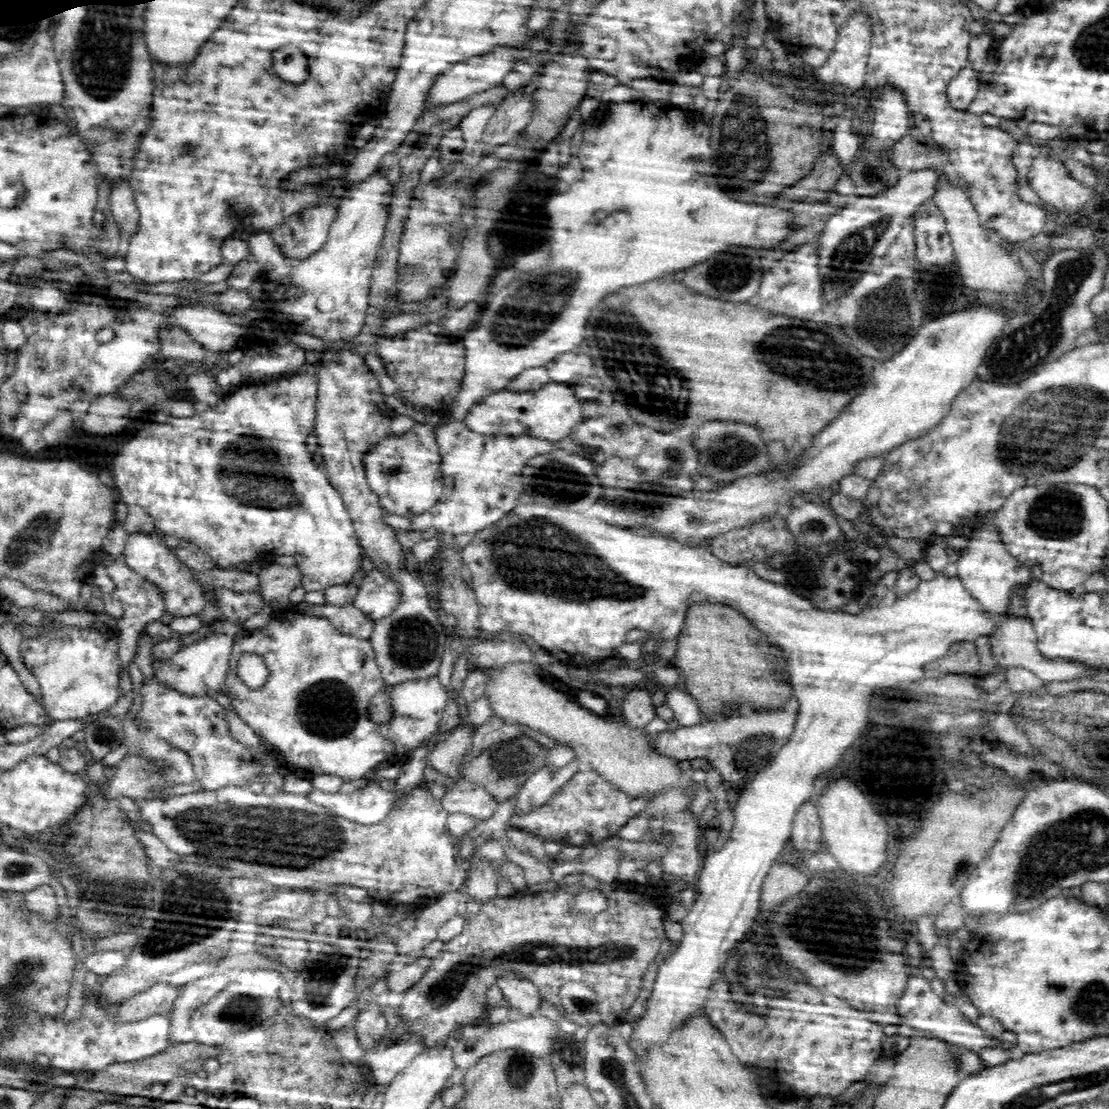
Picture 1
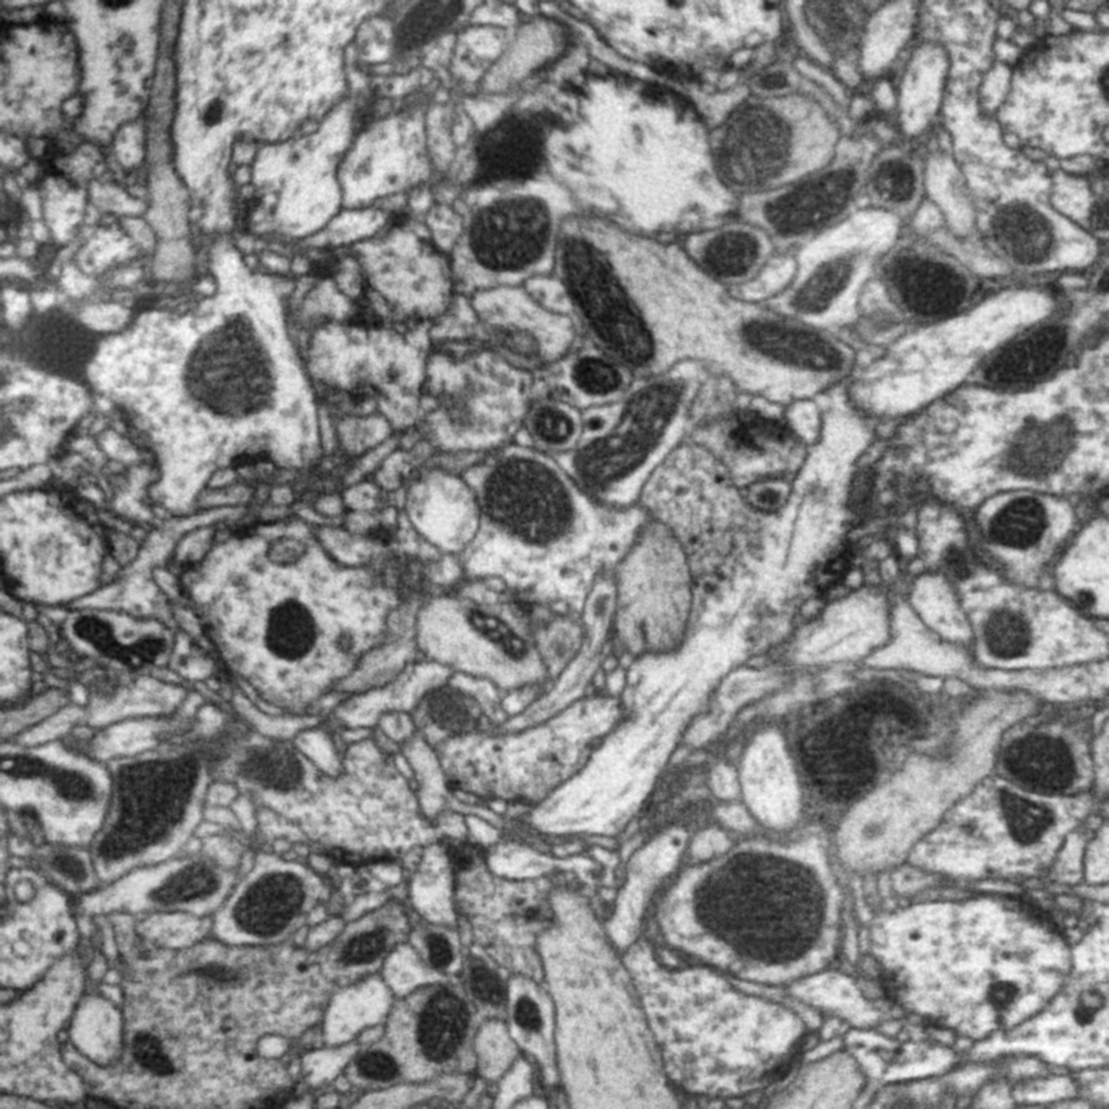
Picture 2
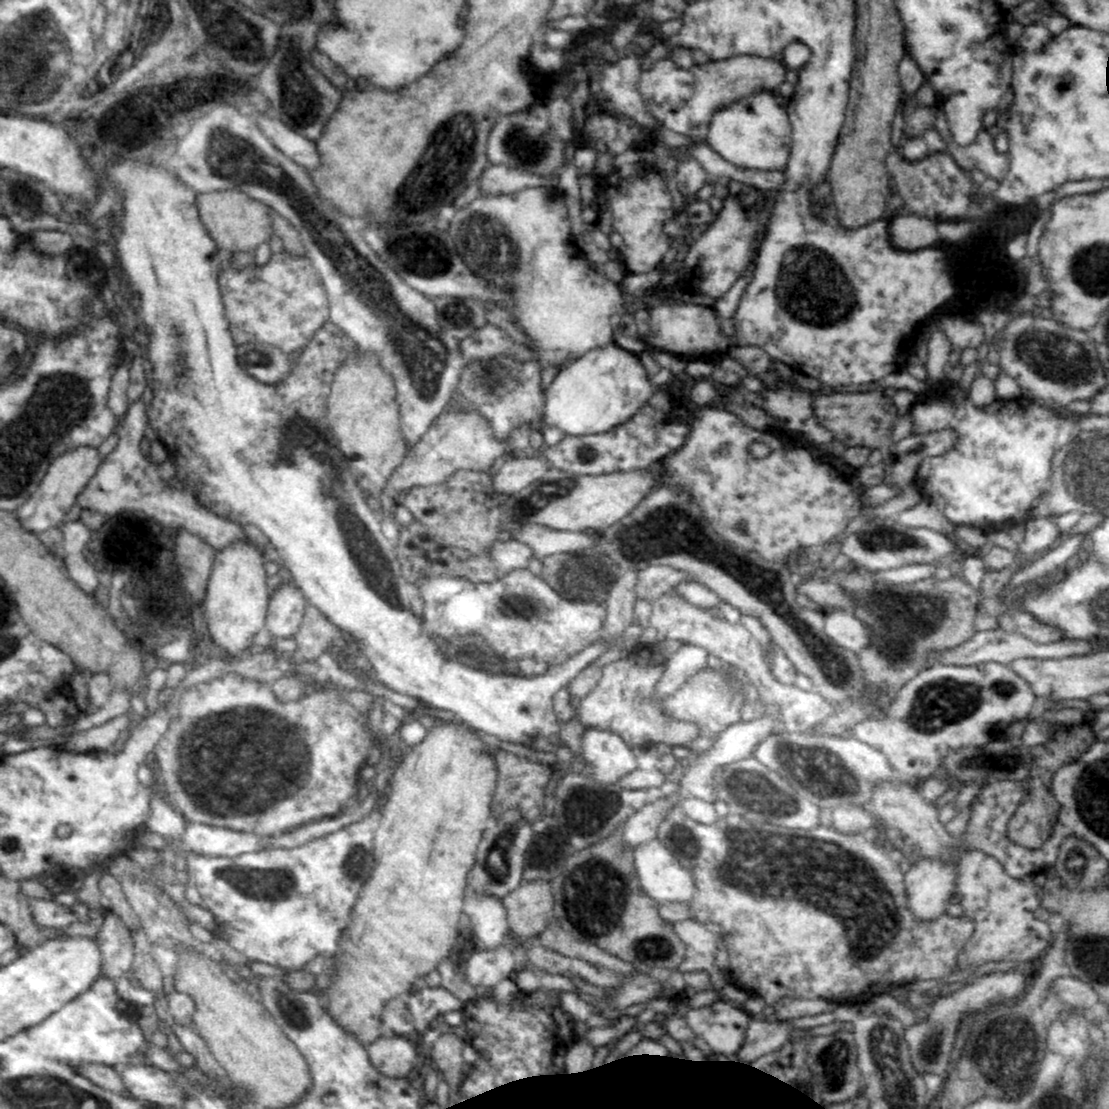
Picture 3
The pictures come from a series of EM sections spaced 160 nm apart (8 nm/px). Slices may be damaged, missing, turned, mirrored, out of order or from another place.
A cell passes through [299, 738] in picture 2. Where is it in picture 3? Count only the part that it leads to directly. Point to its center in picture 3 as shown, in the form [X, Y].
[687, 660]

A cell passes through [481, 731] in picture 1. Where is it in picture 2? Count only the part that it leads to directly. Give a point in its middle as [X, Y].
[490, 699]

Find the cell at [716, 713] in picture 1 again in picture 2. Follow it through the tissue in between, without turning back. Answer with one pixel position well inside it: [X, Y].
[654, 593]

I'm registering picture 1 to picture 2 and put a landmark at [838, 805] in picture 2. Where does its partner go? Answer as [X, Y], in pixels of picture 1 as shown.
[908, 811]

